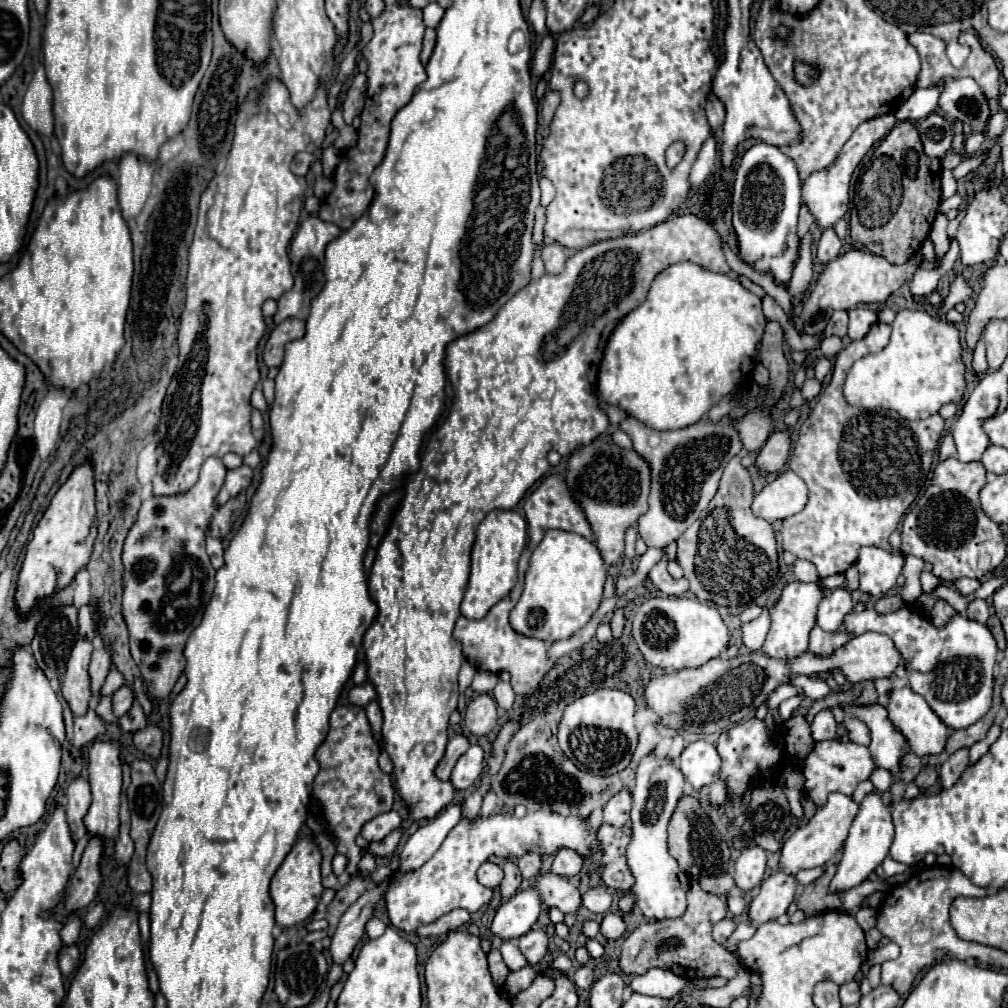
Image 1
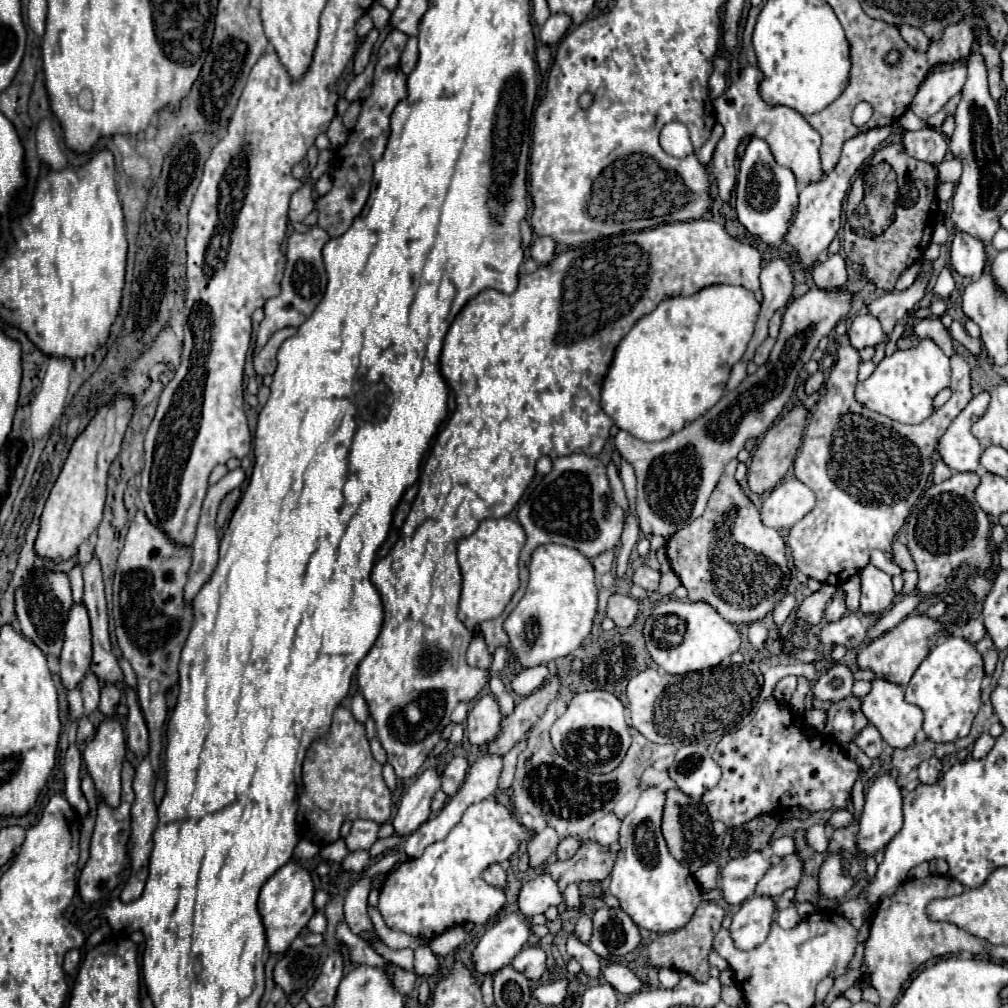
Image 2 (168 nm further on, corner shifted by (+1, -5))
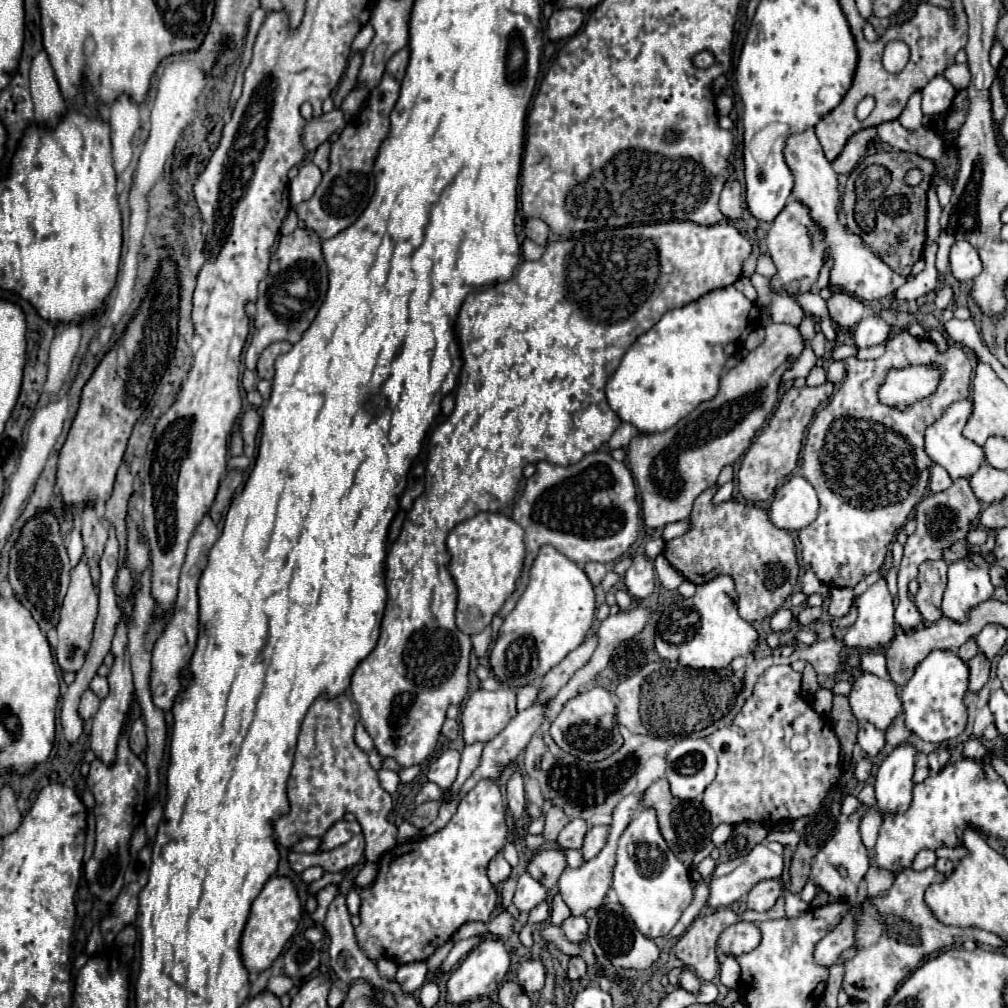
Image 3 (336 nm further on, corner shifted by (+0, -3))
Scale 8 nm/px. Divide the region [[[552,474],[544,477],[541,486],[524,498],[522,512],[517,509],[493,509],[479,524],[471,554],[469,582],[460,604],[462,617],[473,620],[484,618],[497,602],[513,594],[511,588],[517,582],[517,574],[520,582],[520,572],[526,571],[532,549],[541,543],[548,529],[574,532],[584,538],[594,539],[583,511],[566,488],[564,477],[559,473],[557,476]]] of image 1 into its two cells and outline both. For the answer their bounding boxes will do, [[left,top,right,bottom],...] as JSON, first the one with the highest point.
[[519,473,594,573],[460,509,528,620]]

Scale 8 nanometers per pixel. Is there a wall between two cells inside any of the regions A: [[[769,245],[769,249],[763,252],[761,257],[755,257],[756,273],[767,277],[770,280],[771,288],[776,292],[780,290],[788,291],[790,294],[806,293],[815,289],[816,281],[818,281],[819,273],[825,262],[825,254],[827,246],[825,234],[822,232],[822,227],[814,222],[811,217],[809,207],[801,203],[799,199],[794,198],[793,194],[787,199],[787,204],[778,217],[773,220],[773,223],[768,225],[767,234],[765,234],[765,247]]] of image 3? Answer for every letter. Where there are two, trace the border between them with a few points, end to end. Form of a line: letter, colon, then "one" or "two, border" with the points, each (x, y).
A: two, border (766, 251), (775, 268), (774, 275), (770, 280)

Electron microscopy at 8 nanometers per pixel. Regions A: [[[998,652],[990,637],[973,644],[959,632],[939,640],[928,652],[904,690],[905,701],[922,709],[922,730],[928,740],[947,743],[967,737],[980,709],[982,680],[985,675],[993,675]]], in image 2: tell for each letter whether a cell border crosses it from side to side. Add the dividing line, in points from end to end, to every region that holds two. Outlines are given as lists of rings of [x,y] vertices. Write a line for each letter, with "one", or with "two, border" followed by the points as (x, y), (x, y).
A: two, border (975, 644), (975, 650), (981, 657), (985, 674)

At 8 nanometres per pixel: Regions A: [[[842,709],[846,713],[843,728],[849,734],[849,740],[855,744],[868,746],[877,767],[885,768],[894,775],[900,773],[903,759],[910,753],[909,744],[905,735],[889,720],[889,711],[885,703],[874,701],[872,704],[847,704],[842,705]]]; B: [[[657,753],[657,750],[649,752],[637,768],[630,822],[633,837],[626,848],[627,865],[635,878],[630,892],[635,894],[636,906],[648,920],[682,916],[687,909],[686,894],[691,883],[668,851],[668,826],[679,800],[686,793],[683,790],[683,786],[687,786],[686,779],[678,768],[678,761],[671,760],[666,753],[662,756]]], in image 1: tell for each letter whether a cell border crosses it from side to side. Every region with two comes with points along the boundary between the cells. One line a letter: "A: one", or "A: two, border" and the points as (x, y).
A: two, border (846, 715), (852, 715), (865, 725), (869, 732), (868, 745)
B: one

